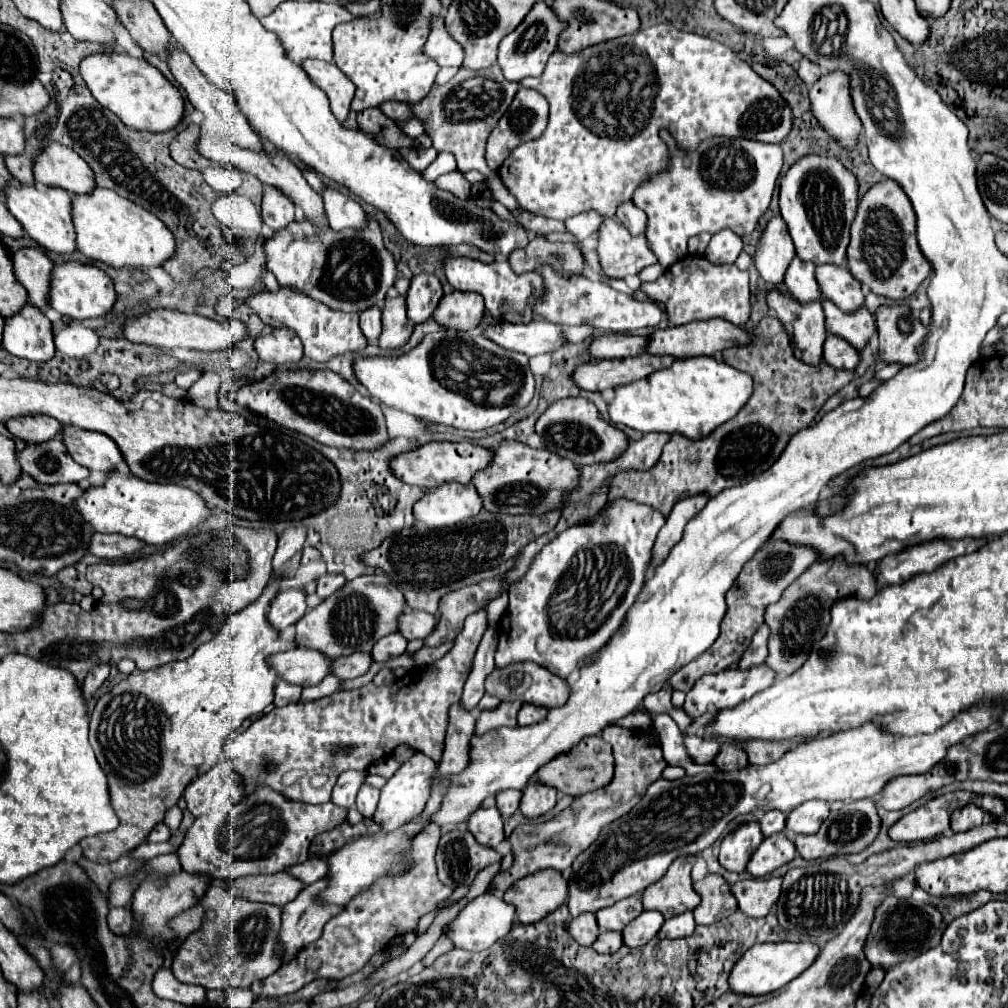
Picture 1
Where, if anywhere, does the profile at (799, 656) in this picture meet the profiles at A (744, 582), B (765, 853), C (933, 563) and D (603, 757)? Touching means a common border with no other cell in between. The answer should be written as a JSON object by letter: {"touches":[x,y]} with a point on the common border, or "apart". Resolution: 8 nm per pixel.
{"A":{"touches":[784,590]},"B":"apart","C":{"touches":[874,579]},"D":"apart"}

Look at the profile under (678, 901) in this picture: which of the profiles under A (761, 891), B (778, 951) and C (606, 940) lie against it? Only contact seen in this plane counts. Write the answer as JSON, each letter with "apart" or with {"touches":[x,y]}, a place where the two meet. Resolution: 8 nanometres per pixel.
{"A":"apart","B":"apart","C":"apart"}

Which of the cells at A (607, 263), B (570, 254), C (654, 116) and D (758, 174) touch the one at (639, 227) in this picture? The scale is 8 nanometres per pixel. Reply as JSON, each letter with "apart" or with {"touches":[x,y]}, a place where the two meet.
{"A":{"touches":[627,228]},"B":"apart","C":{"touches":[619,206]},"D":{"touches":[644,212]}}

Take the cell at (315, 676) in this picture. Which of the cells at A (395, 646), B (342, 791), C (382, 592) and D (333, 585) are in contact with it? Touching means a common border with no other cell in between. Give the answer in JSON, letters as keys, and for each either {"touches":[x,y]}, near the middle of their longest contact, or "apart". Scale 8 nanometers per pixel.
{"A":"apart","B":"apart","C":{"touches":[315,650]},"D":"apart"}

